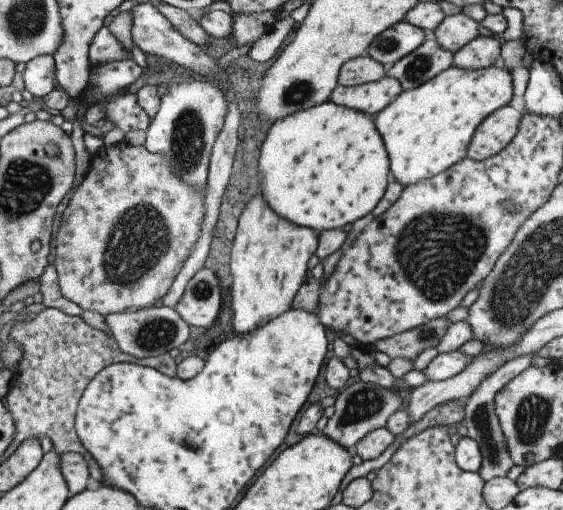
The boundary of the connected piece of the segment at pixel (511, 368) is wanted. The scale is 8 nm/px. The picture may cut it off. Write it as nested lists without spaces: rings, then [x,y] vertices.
[[[535,353],[517,356],[501,364],[493,373],[490,373],[484,378],[478,387],[475,388],[475,391],[463,401],[462,425],[466,427],[467,437],[474,440],[480,449],[482,462],[480,470],[477,473],[484,482],[493,478],[505,478],[507,471],[513,466],[508,453],[505,451],[504,439],[493,409],[493,399],[496,393],[508,383],[510,379],[513,379],[516,375],[524,371],[524,369],[531,366],[530,361],[532,361],[534,355]]]

